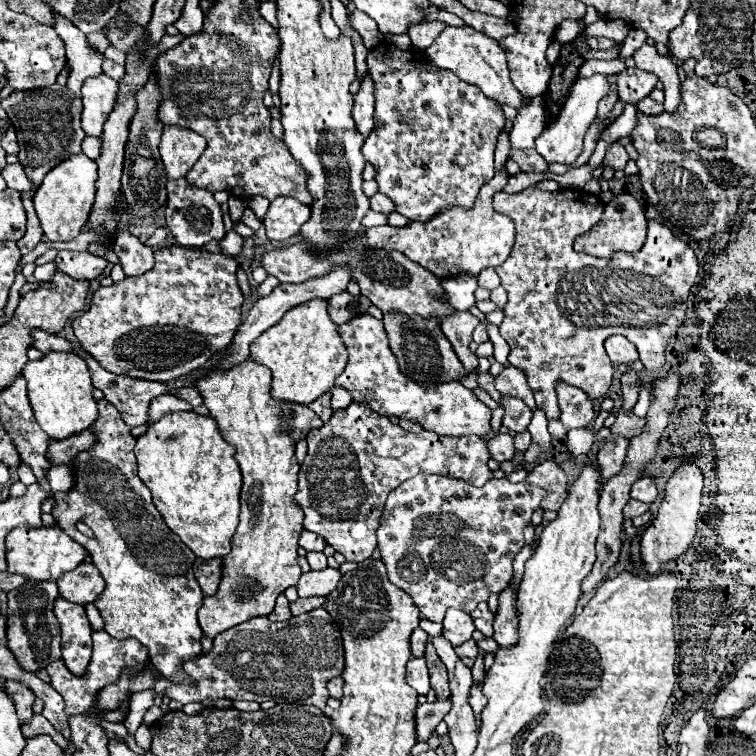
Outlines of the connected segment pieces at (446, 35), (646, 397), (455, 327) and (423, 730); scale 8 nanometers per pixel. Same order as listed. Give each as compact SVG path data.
M446 27L436 41L426 49L426 55L436 63L436 67L448 69L452 73L456 73L462 81L466 79L468 83L480 87L480 91L490 97L496 99L496 103L500 105L510 105L510 107L520 107L522 105L522 97L516 91L516 87L512 87L510 75L508 75L508 61L504 55L504 49L498 45L496 39L486 37L484 33L472 29L472 27Z
M641 385L638 402L634 406L633 412L641 418L646 417L650 403L651 403L650 392L645 386Z
M456 311L456 315L446 315L444 321L440 321L442 333L454 345L454 351L456 351L458 359L462 361L462 365L468 365L468 367L476 359L468 345L472 341L472 331L478 323L480 323L478 317L474 317L470 311Z
M452 699L446 701L434 701L418 705L416 709L416 733L418 741L428 741L436 725L446 717L446 713L452 709Z

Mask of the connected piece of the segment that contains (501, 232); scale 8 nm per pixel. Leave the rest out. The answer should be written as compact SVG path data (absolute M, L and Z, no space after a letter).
M498 171L492 181L484 183L480 195L476 199L476 207L472 211L444 211L440 219L430 219L428 223L410 223L404 229L398 227L372 227L366 229L364 235L372 247L380 247L384 251L400 251L410 261L422 265L438 279L448 279L460 273L480 275L486 267L498 267L506 261L512 251L516 227L514 221L502 213L498 213L492 205L492 197L502 191L508 177L504 171Z

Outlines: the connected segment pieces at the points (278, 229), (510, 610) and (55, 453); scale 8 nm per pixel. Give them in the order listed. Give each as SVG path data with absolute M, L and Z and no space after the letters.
M280 197L270 203L270 209L264 217L266 235L272 241L286 241L300 233L300 227L308 221L312 215L310 207L304 203L292 199L292 197Z
M510 585L500 593L500 609L498 609L498 615L494 619L492 639L498 643L500 649L516 645L516 639L518 639L516 623L518 623L518 619L516 619L516 601L514 601L512 585Z
M86 429L78 435L72 435L64 441L54 441L50 439L50 445L48 445L48 451L46 451L46 457L54 463L54 465L66 465L66 463L72 463L72 459L80 453L80 451L86 451L94 445L96 441L96 433L92 429Z

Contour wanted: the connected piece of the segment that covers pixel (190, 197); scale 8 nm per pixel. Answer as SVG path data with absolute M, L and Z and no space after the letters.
M184 177L178 181L168 183L168 203L166 203L166 223L174 239L182 247L198 249L210 241L220 241L226 235L224 223L222 223L222 209L216 203L214 195L206 189L198 189L190 185Z

